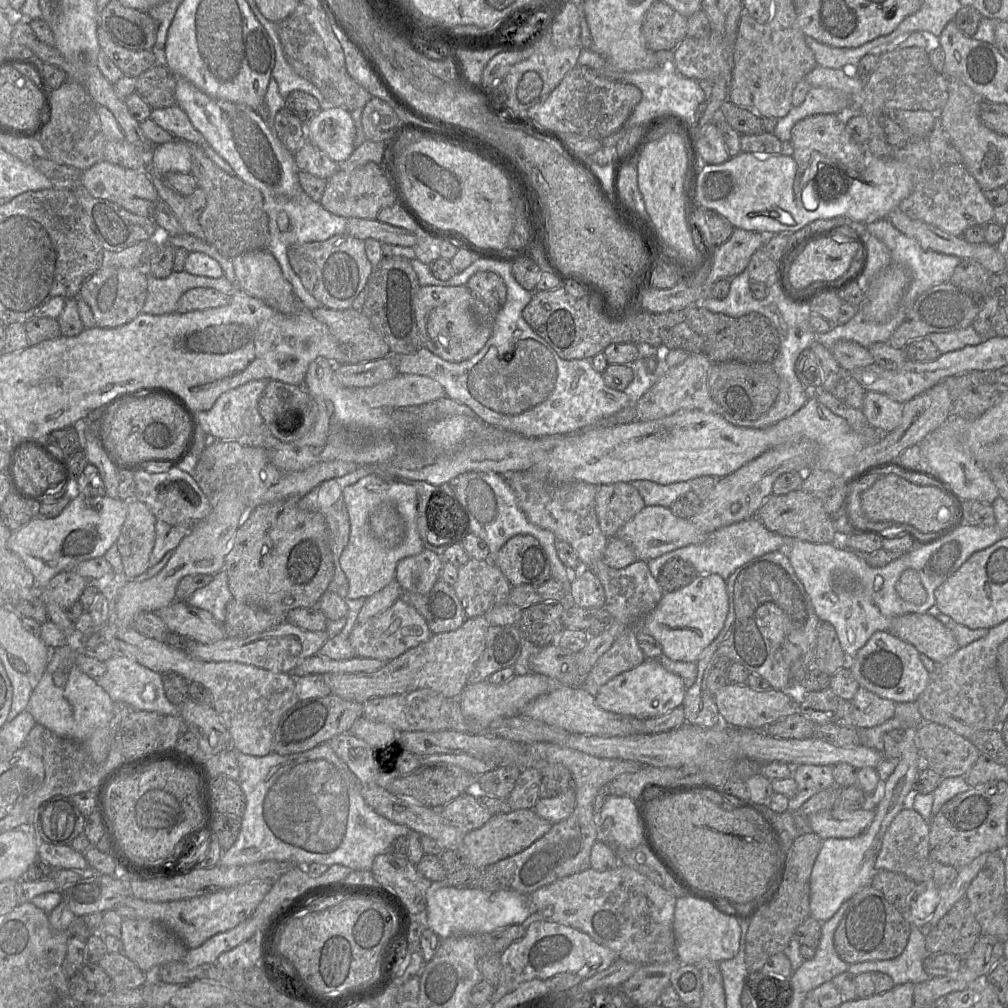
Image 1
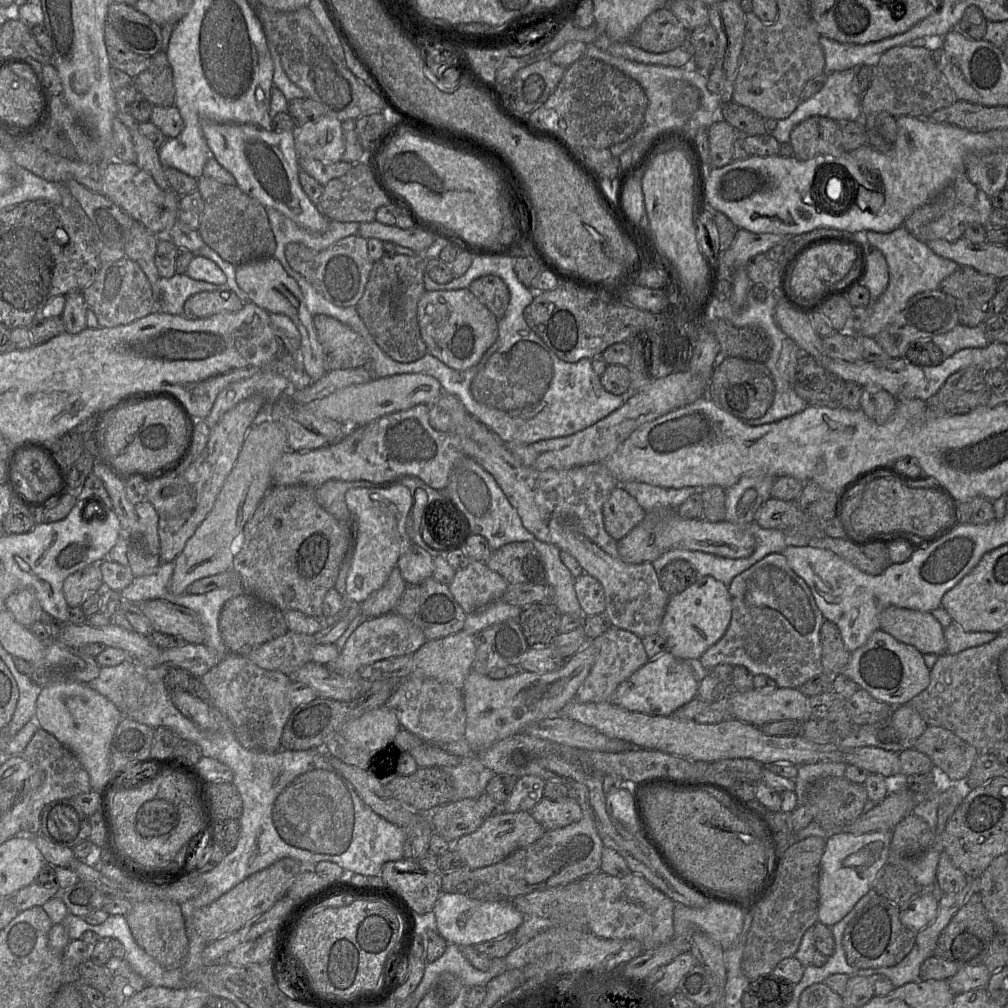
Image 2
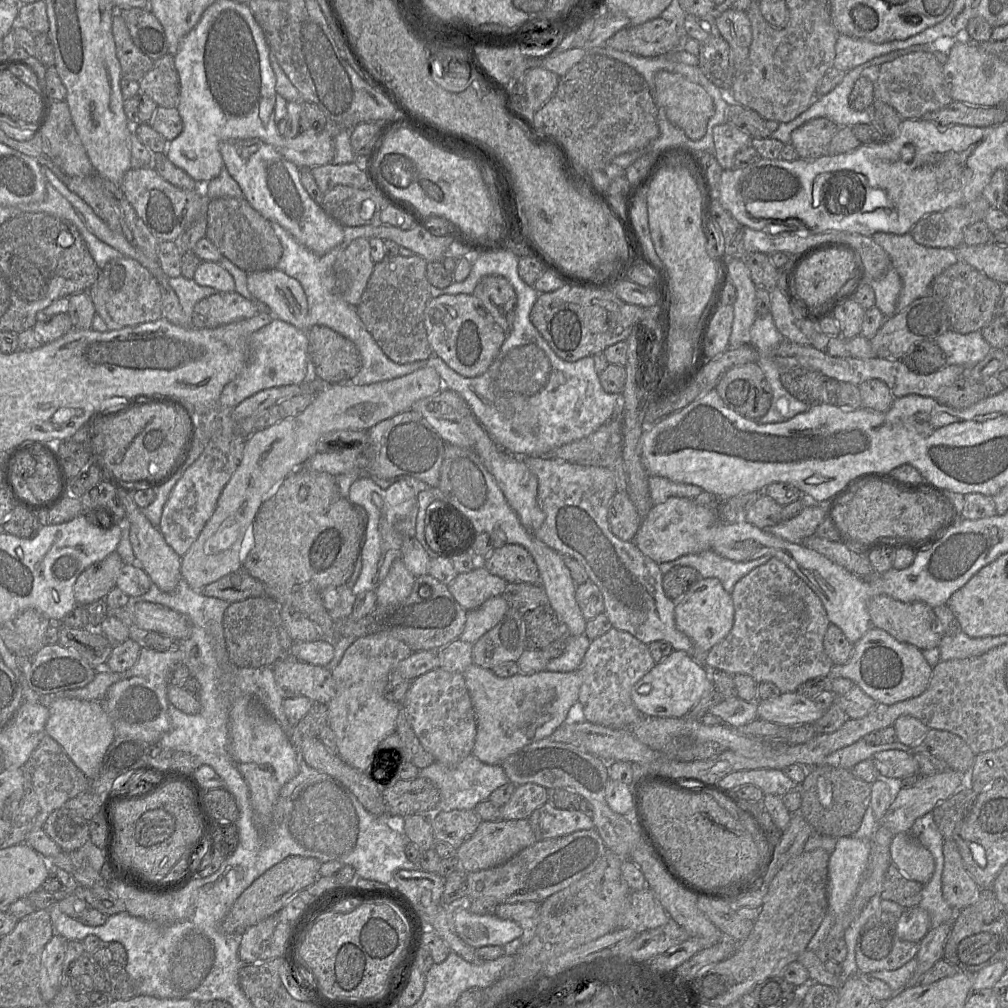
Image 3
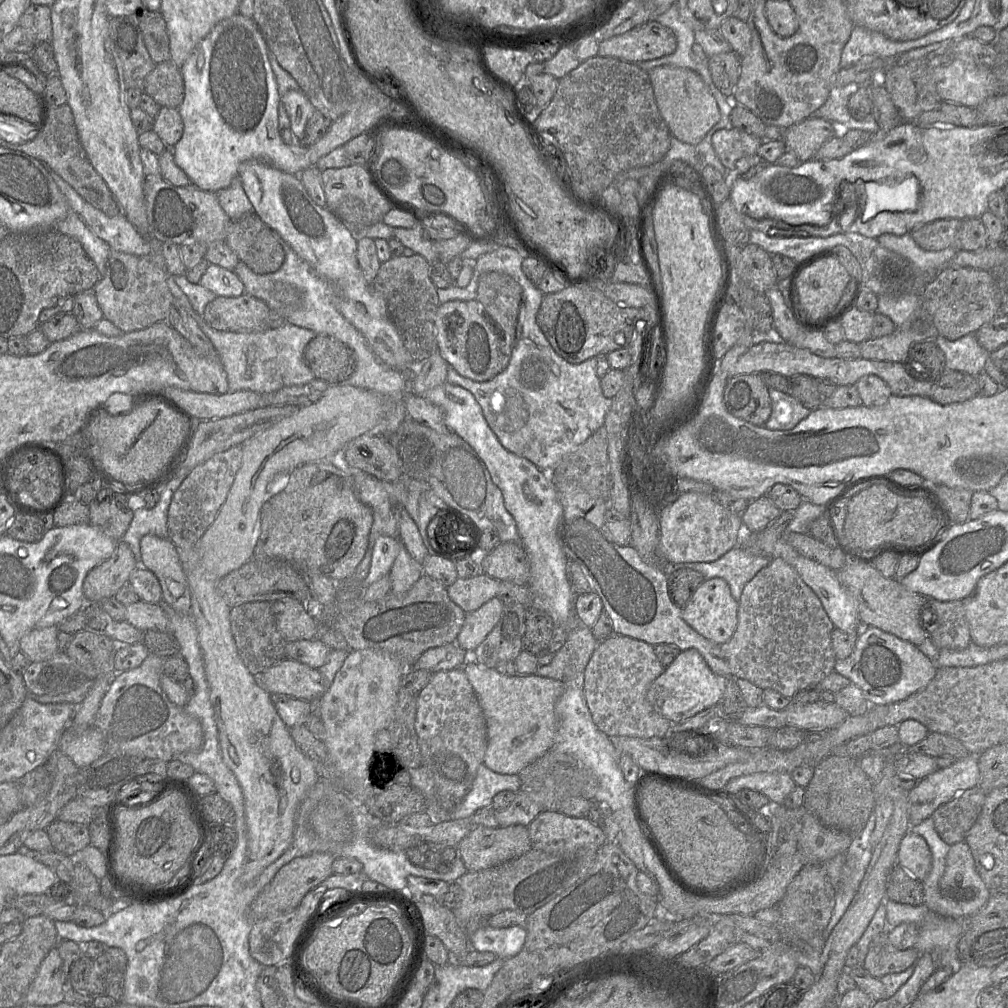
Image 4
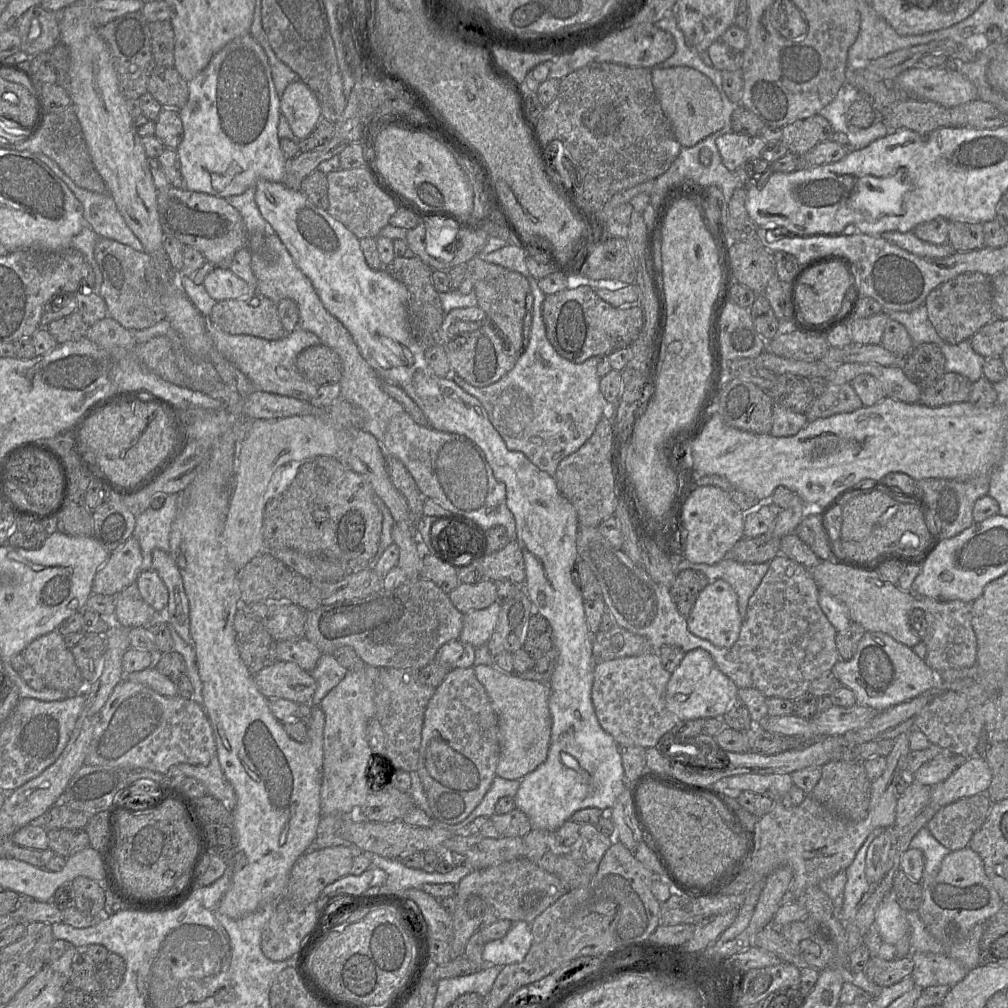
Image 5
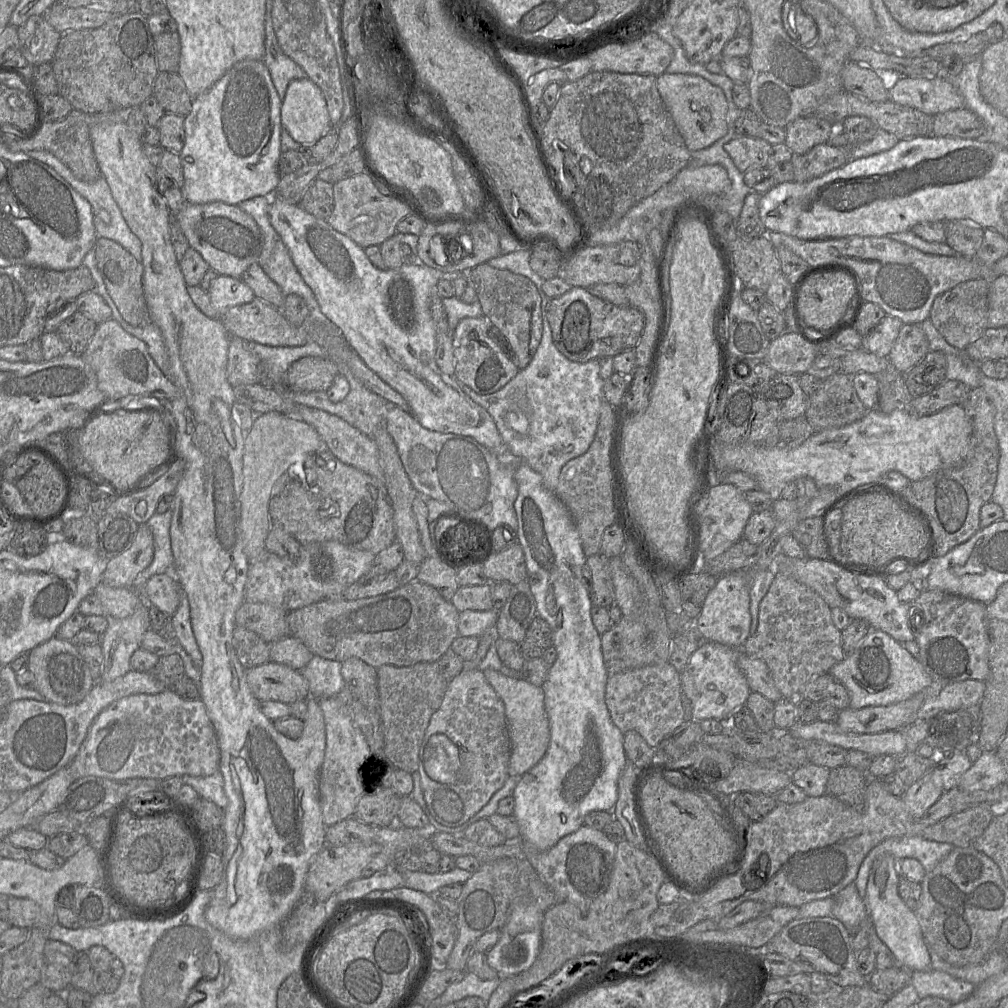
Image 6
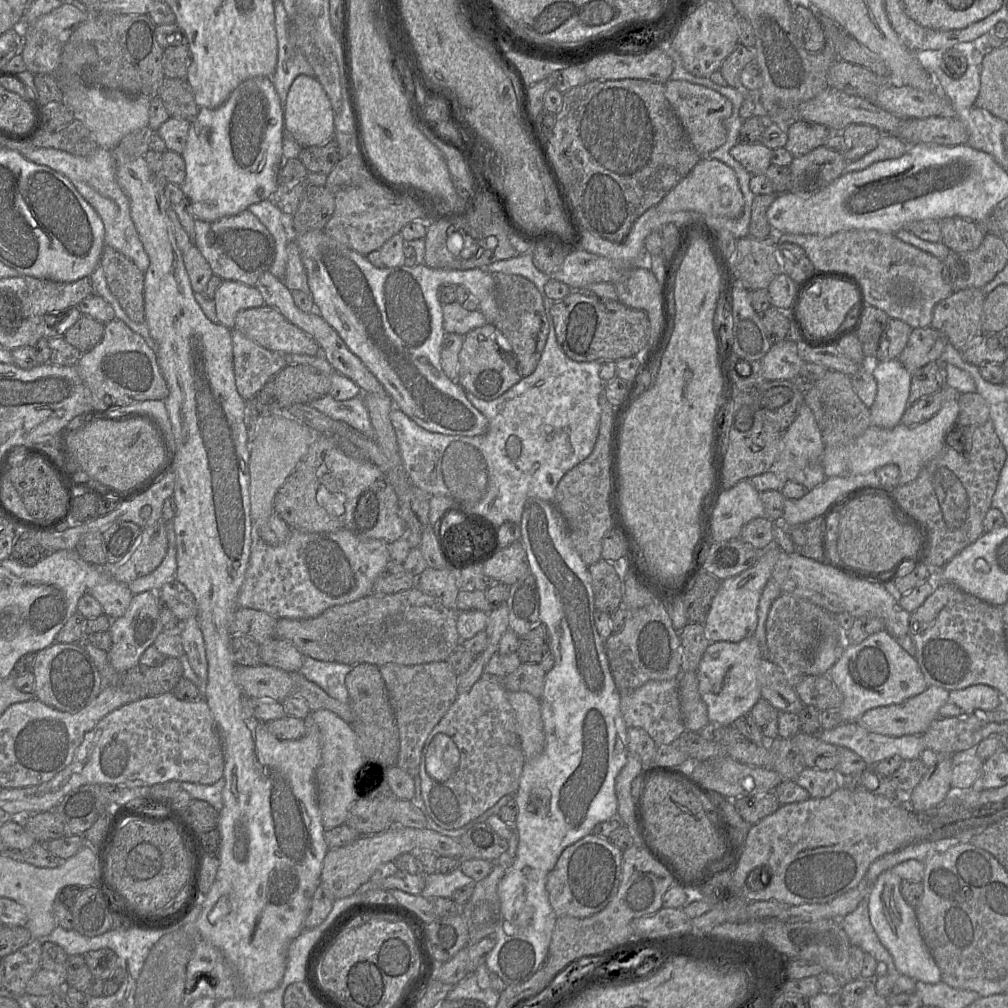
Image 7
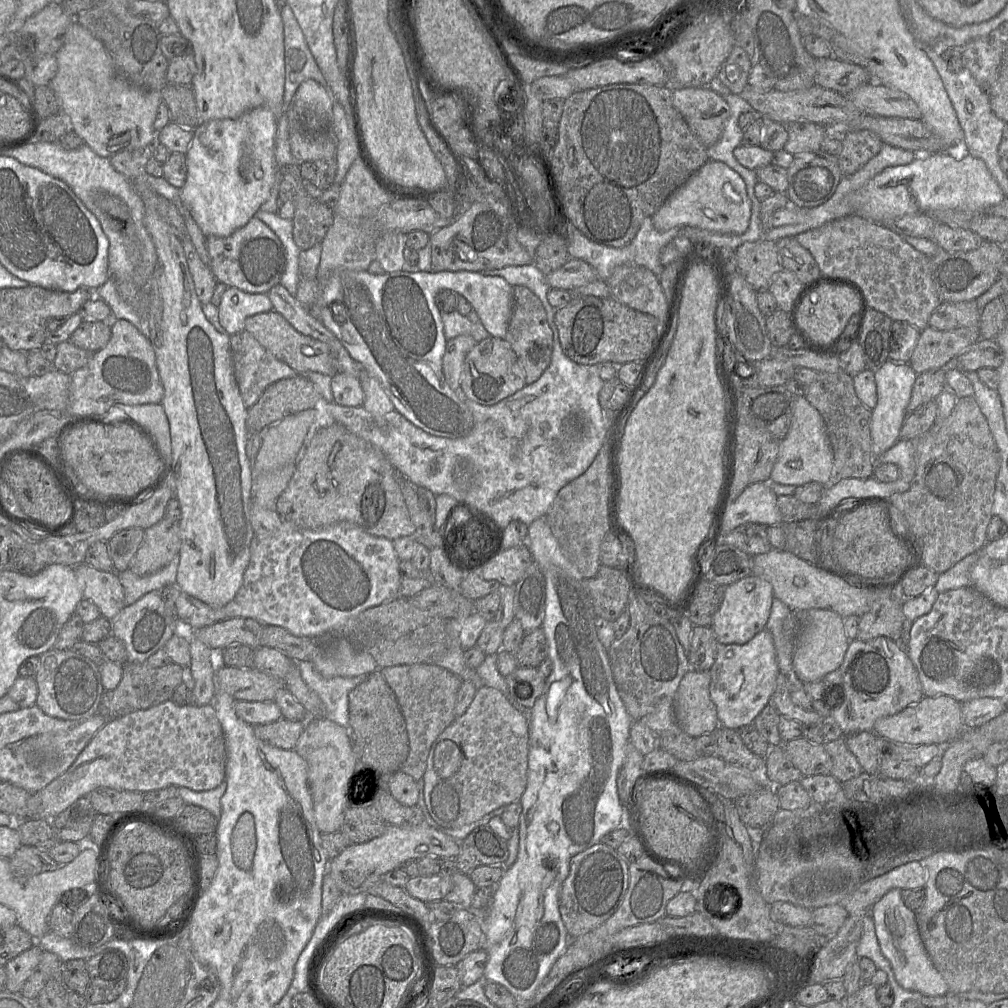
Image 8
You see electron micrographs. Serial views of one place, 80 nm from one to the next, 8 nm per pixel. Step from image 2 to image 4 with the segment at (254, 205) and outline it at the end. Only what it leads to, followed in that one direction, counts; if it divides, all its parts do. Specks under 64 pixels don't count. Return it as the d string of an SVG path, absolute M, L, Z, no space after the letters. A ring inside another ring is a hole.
M255 213L229 220L223 242L244 263L257 274L269 274L277 271L284 262L285 253L281 244L273 235L273 230Z

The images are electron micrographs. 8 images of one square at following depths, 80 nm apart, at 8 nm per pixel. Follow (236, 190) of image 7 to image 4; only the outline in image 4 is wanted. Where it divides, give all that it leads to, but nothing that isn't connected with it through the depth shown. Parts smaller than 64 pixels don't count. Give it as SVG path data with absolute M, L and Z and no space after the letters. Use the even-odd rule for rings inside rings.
M236 13L216 24L192 51L180 71L184 79L185 95L178 111L183 120L184 131L171 150L175 163L192 185L217 194L237 177L241 163L252 159L267 162L294 175L299 175L312 166L308 158L309 146L287 145L281 139L278 124L280 95L277 82L269 62L267 43L253 18Z

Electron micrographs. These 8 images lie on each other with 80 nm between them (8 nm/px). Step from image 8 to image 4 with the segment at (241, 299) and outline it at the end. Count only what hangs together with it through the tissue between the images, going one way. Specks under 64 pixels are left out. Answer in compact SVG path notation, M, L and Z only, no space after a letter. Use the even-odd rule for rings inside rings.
M210 264L199 284L216 296L238 297L245 294L244 285L234 271Z

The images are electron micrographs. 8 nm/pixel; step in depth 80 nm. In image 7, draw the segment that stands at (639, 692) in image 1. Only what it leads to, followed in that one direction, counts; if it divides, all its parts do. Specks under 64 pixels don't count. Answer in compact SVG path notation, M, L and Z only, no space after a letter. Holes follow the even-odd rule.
M754 636L740 642L711 643L696 670L699 693L707 706L710 722L732 726L742 715L749 714L761 696L758 681L759 665L764 658L759 642Z

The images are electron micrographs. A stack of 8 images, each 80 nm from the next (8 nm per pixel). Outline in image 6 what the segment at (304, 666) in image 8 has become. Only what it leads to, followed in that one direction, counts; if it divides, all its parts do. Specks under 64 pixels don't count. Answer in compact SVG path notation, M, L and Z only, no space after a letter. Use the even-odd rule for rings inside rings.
M313 656L299 671L309 684L311 698L322 700L331 697L345 688L341 674L341 663Z

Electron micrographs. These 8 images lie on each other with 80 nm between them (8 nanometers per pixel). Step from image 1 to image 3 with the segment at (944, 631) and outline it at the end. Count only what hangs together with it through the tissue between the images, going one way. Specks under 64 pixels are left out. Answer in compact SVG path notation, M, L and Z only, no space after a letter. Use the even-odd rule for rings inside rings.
M877 595L870 599L868 612L872 627L886 631L901 643L914 645L920 650L932 649L940 645L942 635L934 628L938 618L933 609L924 602L903 603L887 595Z

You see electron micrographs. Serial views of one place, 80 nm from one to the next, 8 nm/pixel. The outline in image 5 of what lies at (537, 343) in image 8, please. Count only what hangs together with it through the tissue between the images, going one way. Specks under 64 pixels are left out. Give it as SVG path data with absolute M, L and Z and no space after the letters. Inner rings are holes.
M478 256L466 264L478 306L486 313L498 332L507 339L515 354L521 354L529 341L534 301L527 279L518 272L488 263Z

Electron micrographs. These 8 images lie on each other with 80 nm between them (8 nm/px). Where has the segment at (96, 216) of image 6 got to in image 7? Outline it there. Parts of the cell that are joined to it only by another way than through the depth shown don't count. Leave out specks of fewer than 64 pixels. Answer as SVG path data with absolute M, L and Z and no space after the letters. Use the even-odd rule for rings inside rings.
M28 146L22 148L20 153L29 161L47 166L65 176L100 217L105 230L105 245L126 256L141 272L146 272L149 257L132 221L129 198L117 182L117 162L111 150L98 147L88 156L75 156L53 148Z

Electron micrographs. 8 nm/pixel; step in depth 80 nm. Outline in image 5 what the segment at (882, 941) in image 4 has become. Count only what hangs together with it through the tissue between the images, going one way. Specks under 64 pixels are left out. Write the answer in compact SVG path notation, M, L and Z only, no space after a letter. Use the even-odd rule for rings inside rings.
M877 955L871 956L865 973L879 987L892 986L913 973L914 963L911 956L886 961Z

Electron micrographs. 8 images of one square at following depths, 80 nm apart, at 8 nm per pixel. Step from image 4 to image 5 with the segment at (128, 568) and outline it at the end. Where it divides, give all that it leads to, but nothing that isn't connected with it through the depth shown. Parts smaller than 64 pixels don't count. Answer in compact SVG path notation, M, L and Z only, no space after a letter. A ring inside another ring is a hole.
M131 536L120 548L110 553L106 562L97 570L92 593L116 596L136 582L142 571L142 561L140 544Z

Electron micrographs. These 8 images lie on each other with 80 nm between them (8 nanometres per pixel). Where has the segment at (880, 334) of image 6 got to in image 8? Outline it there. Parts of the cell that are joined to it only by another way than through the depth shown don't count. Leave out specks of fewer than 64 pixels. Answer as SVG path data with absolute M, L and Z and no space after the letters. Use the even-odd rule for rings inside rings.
M893 321L891 326L889 361L908 363L917 345L920 331L905 321Z

